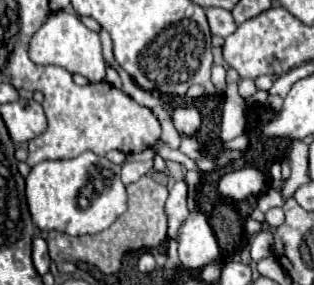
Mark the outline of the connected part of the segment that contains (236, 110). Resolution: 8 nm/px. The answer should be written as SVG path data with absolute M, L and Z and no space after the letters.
M227 70L227 92L225 92L225 104L221 114L221 140L233 140L245 130L245 100L237 94L237 82L239 76L235 70Z

